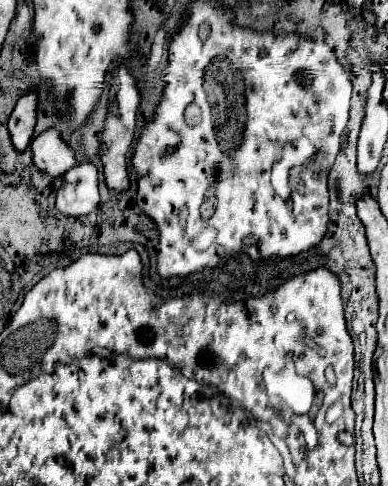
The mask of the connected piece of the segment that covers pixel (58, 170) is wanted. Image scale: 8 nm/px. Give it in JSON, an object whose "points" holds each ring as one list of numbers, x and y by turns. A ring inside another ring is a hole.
{"points":[[53,129,35,137,29,147,33,153,33,167,51,179,63,177,75,165,71,147,61,141,59,133]]}

